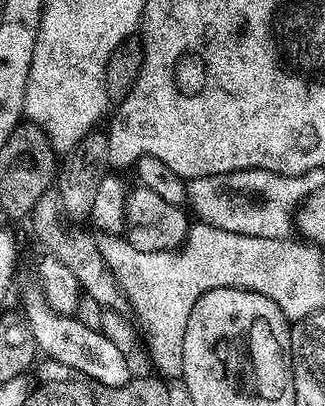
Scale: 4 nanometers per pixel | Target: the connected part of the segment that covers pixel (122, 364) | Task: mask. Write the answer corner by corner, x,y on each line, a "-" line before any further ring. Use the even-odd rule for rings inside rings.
38,286
28,288
20,296
20,304
24,321
30,326
30,330
36,339
37,349
45,357
62,362
73,373
87,378
100,386
122,386
123,383
134,376
133,370
128,369
129,357
110,338
106,338
101,332
90,330
82,326
75,316
63,316
54,311
50,302
44,297
44,292

